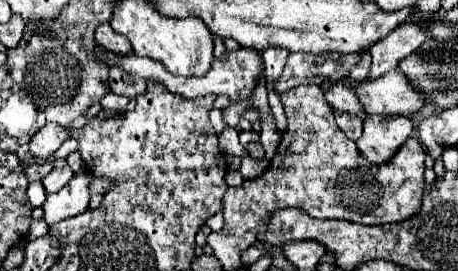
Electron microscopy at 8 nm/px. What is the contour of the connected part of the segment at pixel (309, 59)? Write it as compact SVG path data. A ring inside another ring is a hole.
M290 53L282 75L274 83L274 91L278 95L282 95L284 91L298 87L298 85L304 85L304 83L322 85L326 81L340 81L348 75L348 71L360 59L362 59L362 55Z

